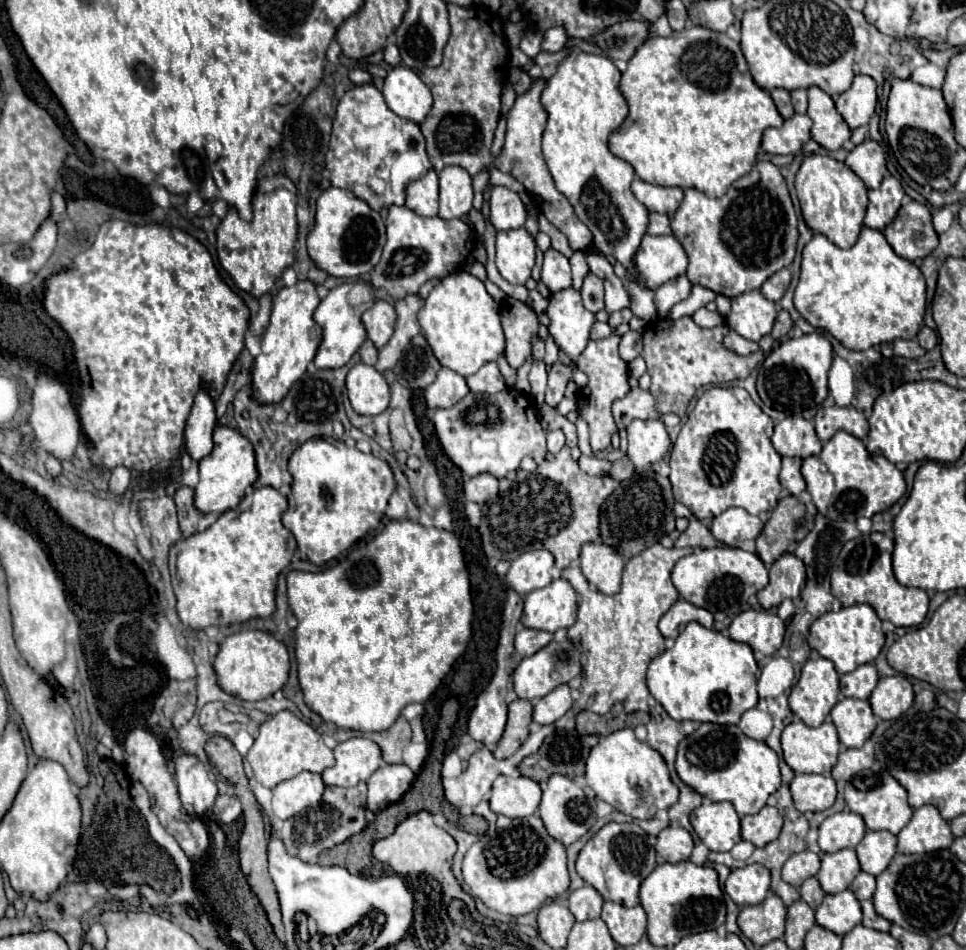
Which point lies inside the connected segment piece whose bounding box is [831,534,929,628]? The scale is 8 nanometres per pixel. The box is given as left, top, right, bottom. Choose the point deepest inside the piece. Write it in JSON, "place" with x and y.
{"place":[862,575]}

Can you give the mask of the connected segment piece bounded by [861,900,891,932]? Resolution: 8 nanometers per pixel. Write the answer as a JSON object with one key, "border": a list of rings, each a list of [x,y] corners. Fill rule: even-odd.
{"border":[[[871,900],[861,902],[861,910],[863,910],[863,926],[869,926],[869,928],[873,928],[873,930],[881,930],[881,932],[889,932],[891,922],[885,920],[885,918],[881,918],[881,916],[875,912]]]}

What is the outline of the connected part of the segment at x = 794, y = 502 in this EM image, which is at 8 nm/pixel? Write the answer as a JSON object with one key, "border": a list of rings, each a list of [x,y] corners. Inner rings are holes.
{"border":[[[791,494],[779,498],[777,508],[757,536],[757,556],[765,564],[773,564],[791,544],[801,542],[813,528],[813,516],[807,508]]]}

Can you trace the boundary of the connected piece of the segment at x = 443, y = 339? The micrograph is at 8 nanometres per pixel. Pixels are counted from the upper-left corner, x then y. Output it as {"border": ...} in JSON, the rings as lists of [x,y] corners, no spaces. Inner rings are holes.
{"border":[[[453,272],[431,290],[419,310],[419,324],[441,366],[461,376],[475,374],[483,364],[497,360],[497,356],[505,350],[497,304],[487,294],[483,282],[469,272]]]}

